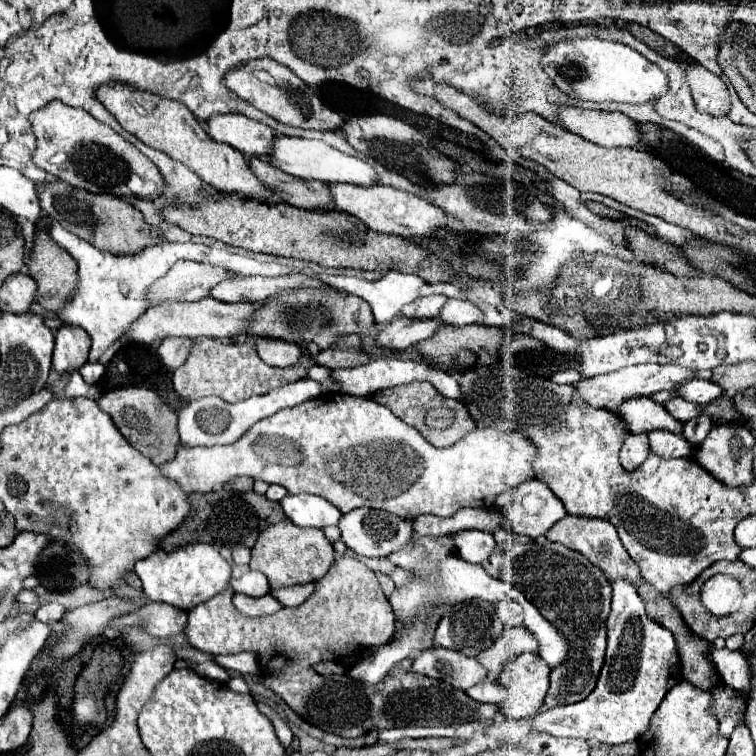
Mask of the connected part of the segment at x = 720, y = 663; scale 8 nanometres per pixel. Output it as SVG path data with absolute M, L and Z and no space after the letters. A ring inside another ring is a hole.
M712 648L710 660L714 662L714 666L718 668L724 682L730 688L738 692L750 690L750 666L746 666L746 656L740 650L732 652L728 648L722 648L722 650Z

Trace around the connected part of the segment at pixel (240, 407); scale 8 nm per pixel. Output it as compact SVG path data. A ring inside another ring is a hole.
M298 380L288 386L280 386L278 390L270 390L262 396L252 396L236 404L228 404L220 400L218 396L208 396L202 400L194 400L188 406L184 406L178 414L178 432L180 442L184 446L218 446L218 444L232 444L238 438L242 438L256 422L260 422L264 416L272 416L284 408L298 406L302 402L314 400L324 392L320 382L314 380Z

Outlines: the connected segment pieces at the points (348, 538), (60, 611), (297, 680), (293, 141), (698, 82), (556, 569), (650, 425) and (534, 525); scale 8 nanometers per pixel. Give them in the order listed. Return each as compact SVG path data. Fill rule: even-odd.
M358 508L358 510L352 510L350 514L344 514L338 526L342 530L344 544L356 554L368 556L368 558L386 558L392 552L400 550L414 536L414 528L410 520L402 520L402 518L396 518L394 514L372 510L372 508Z
M51 602L38 609L38 619L44 623L52 624L60 621L64 613L65 609L62 605Z
M354 556L336 558L326 576L316 582L316 590L300 606L286 606L272 615L248 618L236 610L232 594L226 590L190 610L184 626L188 644L212 656L252 652L258 658L260 668L254 676L266 684L266 688L272 688L272 692L308 724L342 738L358 738L382 728L460 724L470 720L492 720L496 716L496 704L478 704L462 690L454 690L446 682L414 674L412 670L390 672L382 686L380 682L366 684L354 680L348 674L322 676L312 668L322 660L344 658L352 650L382 646L392 634L392 606L384 596L376 574Z
M280 136L274 140L274 152L268 158L282 172L292 174L302 180L318 180L324 184L354 184L354 186L372 186L378 184L378 172L364 160L356 156L348 156L322 140L306 140L306 138L290 138Z
M692 64L686 70L686 78L692 90L692 98L696 108L706 114L728 114L730 112L730 96L724 82L708 72L706 68Z
M516 544L512 552L512 584L572 642L568 660L550 672L550 688L544 704L546 708L554 708L580 702L594 690L604 664L606 618L610 614L612 586L594 564L586 562L582 554L562 544Z
M630 398L616 410L628 424L632 434L644 434L652 430L670 430L672 434L684 434L684 424L666 414L666 408L650 398Z
M528 480L508 492L504 492L498 500L496 500L496 506L510 518L510 524L512 524L512 530L518 532L518 534L524 534L524 536L530 536L530 538L536 538L536 536L542 536L546 534L558 520L562 520L566 516L566 510L564 510L564 504L558 500L558 496L540 480Z

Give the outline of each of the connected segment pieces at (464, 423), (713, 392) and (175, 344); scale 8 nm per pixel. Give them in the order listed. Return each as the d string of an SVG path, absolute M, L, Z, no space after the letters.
M410 382L410 384L396 386L396 388L386 388L386 390L376 392L374 398L376 398L376 402L384 404L390 412L394 412L398 418L402 418L406 424L416 428L436 448L452 446L464 434L468 434L476 428L474 420L470 418L466 406L462 402L452 400L452 398L444 398L428 382Z
M692 378L690 382L682 382L682 386L678 386L678 390L674 390L680 398L686 398L694 404L708 404L714 398L718 398L722 394L722 388L714 382L708 380L700 380L700 378Z
M166 338L166 340L158 346L160 362L162 362L168 370L176 370L178 366L182 366L182 362L186 362L188 350L190 350L192 344L194 344L194 340L190 340L190 338Z

